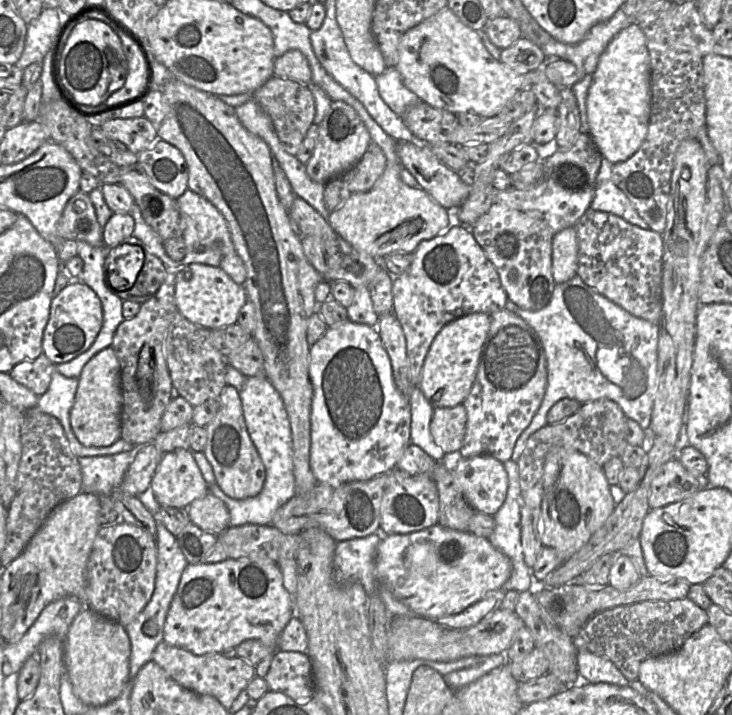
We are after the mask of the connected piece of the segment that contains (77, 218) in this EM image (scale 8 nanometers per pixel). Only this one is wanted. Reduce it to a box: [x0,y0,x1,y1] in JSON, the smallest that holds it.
[57,190,103,246]

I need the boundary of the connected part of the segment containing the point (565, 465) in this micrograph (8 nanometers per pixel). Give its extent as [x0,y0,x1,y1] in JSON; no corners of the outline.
[539,447,614,562]

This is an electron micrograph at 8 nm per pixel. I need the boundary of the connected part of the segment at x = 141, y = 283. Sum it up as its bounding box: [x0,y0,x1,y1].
[112,247,167,304]

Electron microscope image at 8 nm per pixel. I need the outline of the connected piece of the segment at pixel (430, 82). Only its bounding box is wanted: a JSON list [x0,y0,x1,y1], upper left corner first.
[395,6,586,118]

